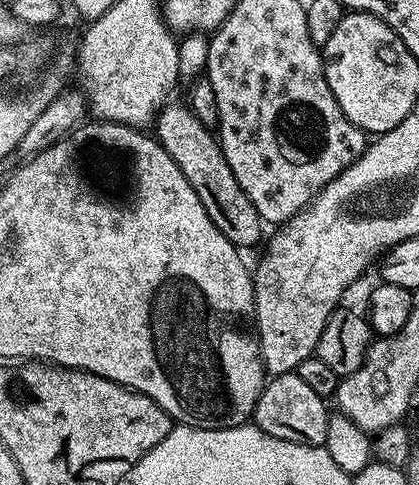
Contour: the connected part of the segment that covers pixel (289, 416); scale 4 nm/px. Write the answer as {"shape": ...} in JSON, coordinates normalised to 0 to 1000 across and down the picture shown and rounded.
{"shape":[[[702,767],[644,777],[623,804],[618,825],[604,843],[601,868],[613,885],[637,891],[637,899],[656,899],[666,907],[695,907],[695,915],[733,915],[735,920],[773,920],[780,907],[780,874],[788,839],[778,823],[752,806]]]}

